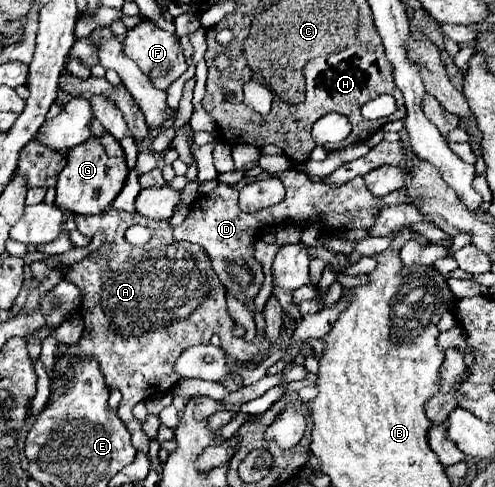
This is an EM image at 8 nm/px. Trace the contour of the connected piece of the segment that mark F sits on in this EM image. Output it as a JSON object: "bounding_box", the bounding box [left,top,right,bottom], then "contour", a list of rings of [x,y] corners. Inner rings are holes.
{"bounding_box":[123,20,187,90],"contour":[[[141,20],[133,30],[127,32],[127,38],[123,42],[123,50],[125,50],[127,58],[137,62],[137,66],[145,74],[149,74],[153,86],[157,86],[159,90],[167,90],[187,70],[187,62],[185,62],[185,56],[183,56],[183,46],[177,40],[177,36],[161,30],[159,26],[155,26],[149,20]]]}

